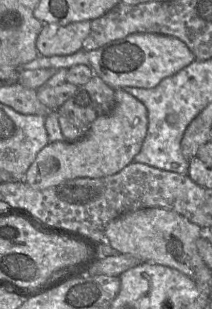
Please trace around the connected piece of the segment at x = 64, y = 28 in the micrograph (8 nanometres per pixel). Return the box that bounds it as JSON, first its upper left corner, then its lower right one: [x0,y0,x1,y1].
[36,21,91,56]

